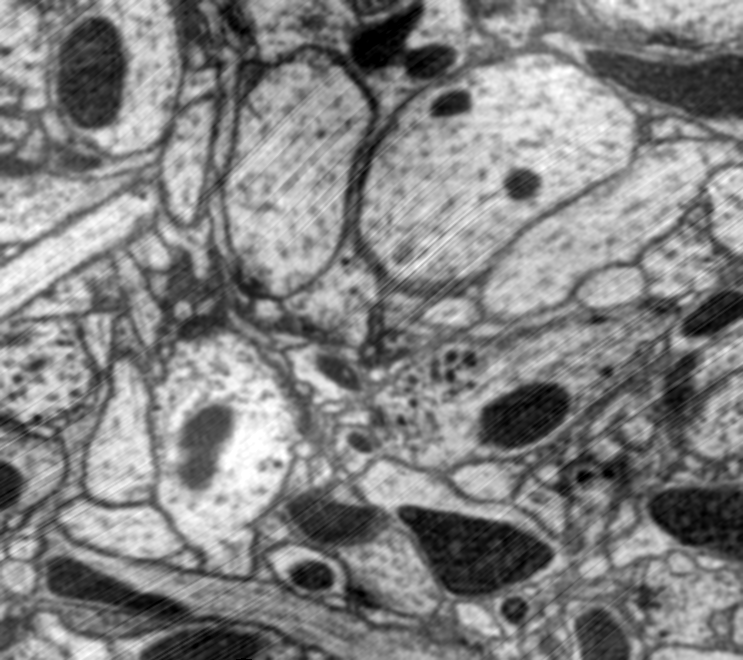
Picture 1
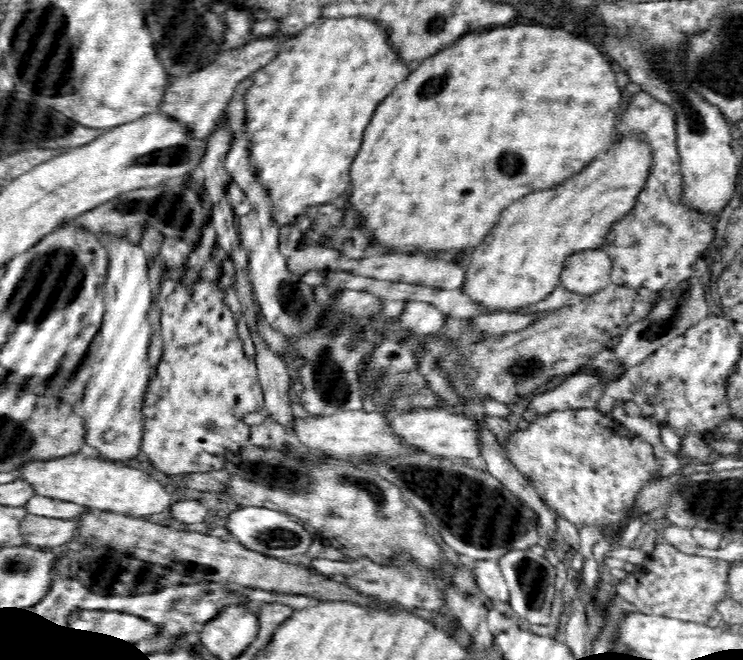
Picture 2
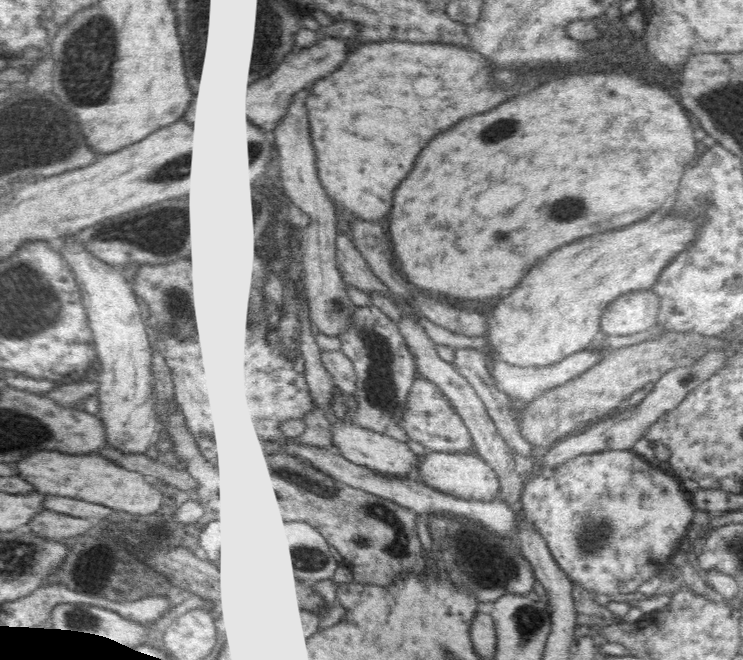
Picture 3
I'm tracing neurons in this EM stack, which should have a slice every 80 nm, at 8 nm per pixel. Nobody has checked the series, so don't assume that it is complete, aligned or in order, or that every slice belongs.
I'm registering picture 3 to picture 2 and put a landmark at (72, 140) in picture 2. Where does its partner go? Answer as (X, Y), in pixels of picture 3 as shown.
(77, 160)

